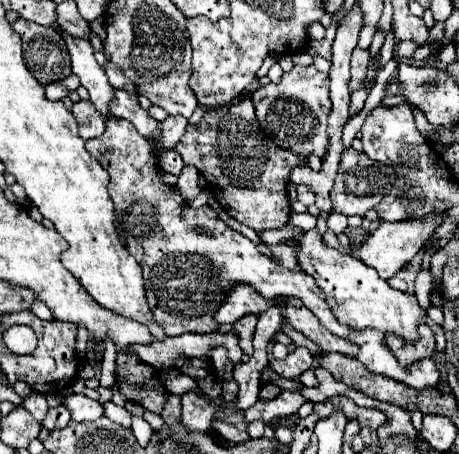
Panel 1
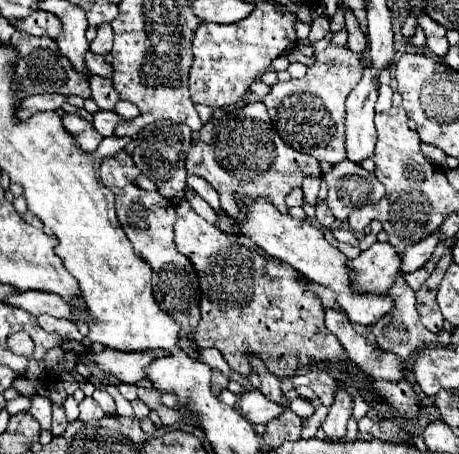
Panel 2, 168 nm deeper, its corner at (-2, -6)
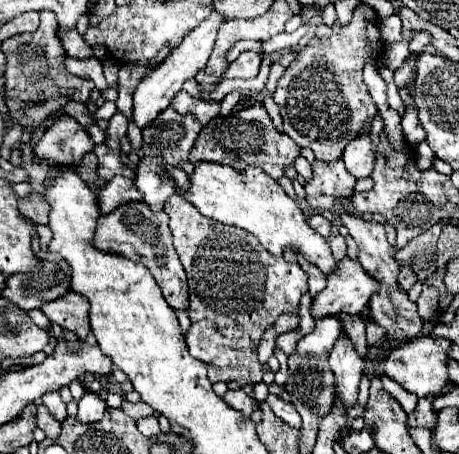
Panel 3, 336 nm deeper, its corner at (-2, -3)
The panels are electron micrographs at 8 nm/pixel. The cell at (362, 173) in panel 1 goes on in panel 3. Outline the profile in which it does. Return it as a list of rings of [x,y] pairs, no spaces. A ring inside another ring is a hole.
[[[324,161],[312,163],[312,179],[304,183],[306,203],[310,209],[326,211],[336,209],[340,203],[352,197],[356,179],[346,173],[346,167],[340,161],[326,165]]]

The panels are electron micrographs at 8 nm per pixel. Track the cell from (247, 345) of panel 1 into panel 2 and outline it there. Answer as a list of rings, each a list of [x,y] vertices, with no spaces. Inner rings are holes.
[[[250,354],[248,360],[250,360],[254,372],[256,372],[258,378],[260,378],[260,384],[262,384],[260,390],[262,390],[262,394],[264,394],[268,400],[274,400],[274,402],[280,402],[280,404],[286,404],[286,406],[288,406],[288,400],[282,398],[280,378],[268,370],[268,366],[262,362],[262,358],[260,358],[258,354]]]

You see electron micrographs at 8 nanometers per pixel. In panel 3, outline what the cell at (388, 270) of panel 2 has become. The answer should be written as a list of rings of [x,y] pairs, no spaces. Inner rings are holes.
[[[342,259],[334,273],[330,273],[326,287],[312,301],[312,317],[336,317],[342,313],[360,315],[368,305],[370,297],[376,293],[378,281],[358,265],[358,261]]]

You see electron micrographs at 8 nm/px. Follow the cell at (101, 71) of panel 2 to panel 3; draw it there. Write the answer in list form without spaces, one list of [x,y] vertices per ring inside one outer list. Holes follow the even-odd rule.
[[[58,29],[56,33],[58,33],[58,39],[62,41],[64,51],[70,57],[76,57],[76,59],[92,57],[92,47],[86,45],[86,41],[82,41],[82,35],[76,29]]]

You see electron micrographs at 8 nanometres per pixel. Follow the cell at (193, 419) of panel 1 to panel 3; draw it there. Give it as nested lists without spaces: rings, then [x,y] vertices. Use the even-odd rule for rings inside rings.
[[[172,195],[164,203],[164,211],[170,217],[170,229],[174,235],[174,247],[178,251],[178,257],[184,265],[184,271],[188,275],[188,317],[192,321],[186,343],[194,357],[202,359],[208,365],[208,379],[212,383],[224,381],[236,381],[238,385],[246,383],[260,383],[262,381],[262,367],[256,357],[256,347],[268,327],[274,325],[278,315],[282,313],[296,313],[300,305],[300,297],[308,291],[306,273],[302,273],[296,255],[290,247],[284,249],[284,255],[274,257],[266,249],[262,249],[260,241],[238,227],[226,227],[218,221],[210,221],[208,217],[202,217],[194,205],[188,201],[182,201],[182,197]]]

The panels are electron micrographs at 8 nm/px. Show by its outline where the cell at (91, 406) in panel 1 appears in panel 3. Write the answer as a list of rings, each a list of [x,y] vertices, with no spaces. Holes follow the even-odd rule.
[[[84,393],[84,397],[78,401],[80,409],[78,409],[78,419],[82,423],[96,423],[102,419],[104,411],[106,411],[106,403],[96,395],[96,393]]]

